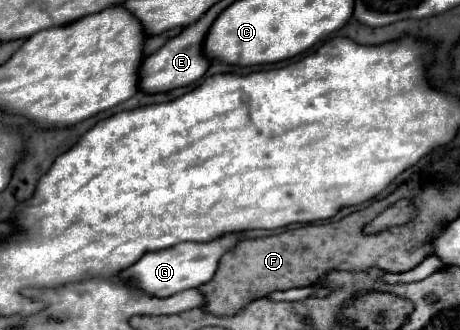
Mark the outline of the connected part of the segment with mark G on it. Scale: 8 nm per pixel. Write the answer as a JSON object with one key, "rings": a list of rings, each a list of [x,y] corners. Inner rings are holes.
{"rings":[[[228,233],[228,235],[222,235],[208,243],[180,243],[170,249],[146,253],[140,261],[136,261],[128,269],[124,269],[120,275],[124,281],[134,281],[138,289],[142,289],[150,295],[158,295],[158,297],[174,295],[178,291],[184,291],[190,287],[200,287],[212,279],[220,257],[236,247],[238,237],[240,237],[238,233]]]}

